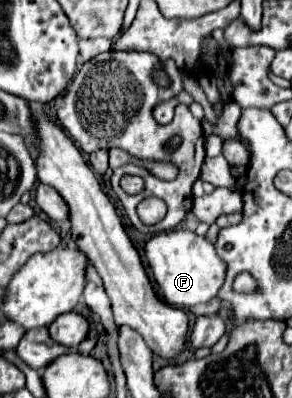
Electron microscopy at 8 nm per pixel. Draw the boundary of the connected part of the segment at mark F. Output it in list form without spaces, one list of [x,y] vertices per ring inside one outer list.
[[[169,230],[155,234],[145,246],[145,258],[165,302],[183,310],[213,300],[225,282],[227,264],[217,256],[215,246],[189,230]]]

